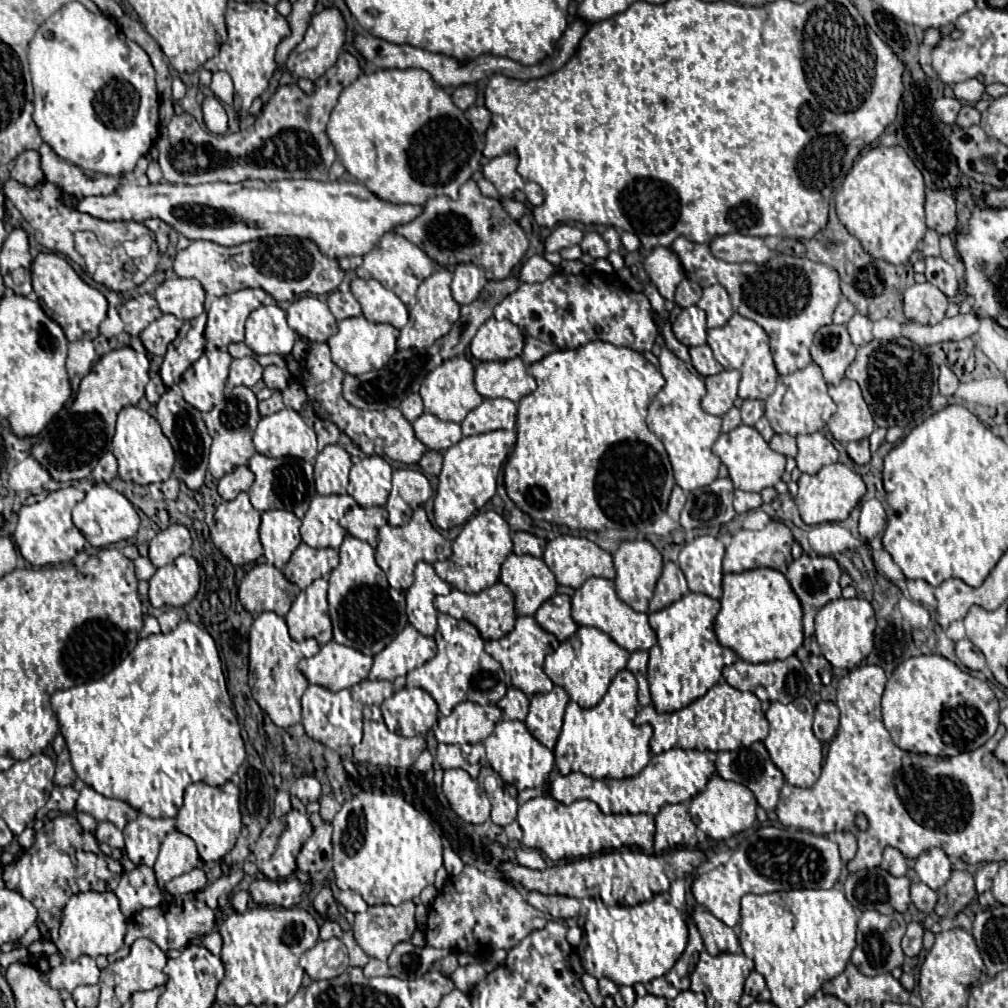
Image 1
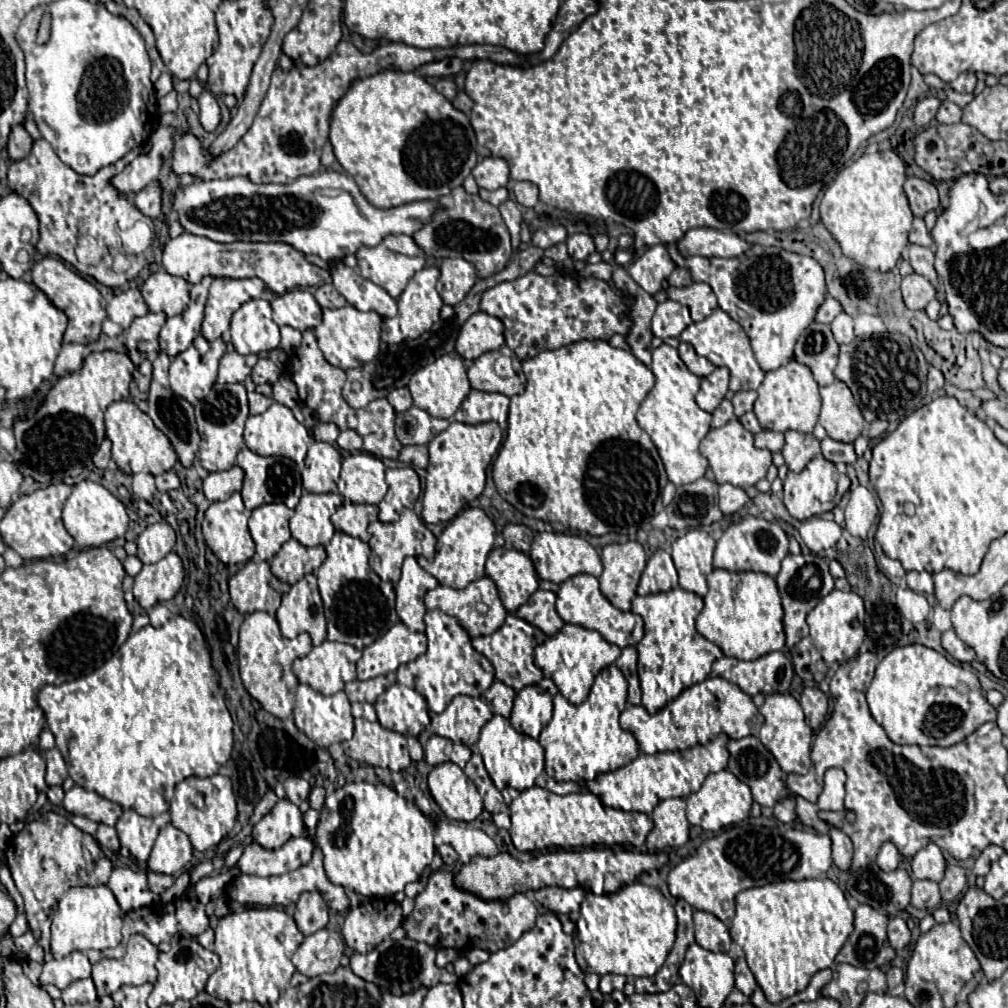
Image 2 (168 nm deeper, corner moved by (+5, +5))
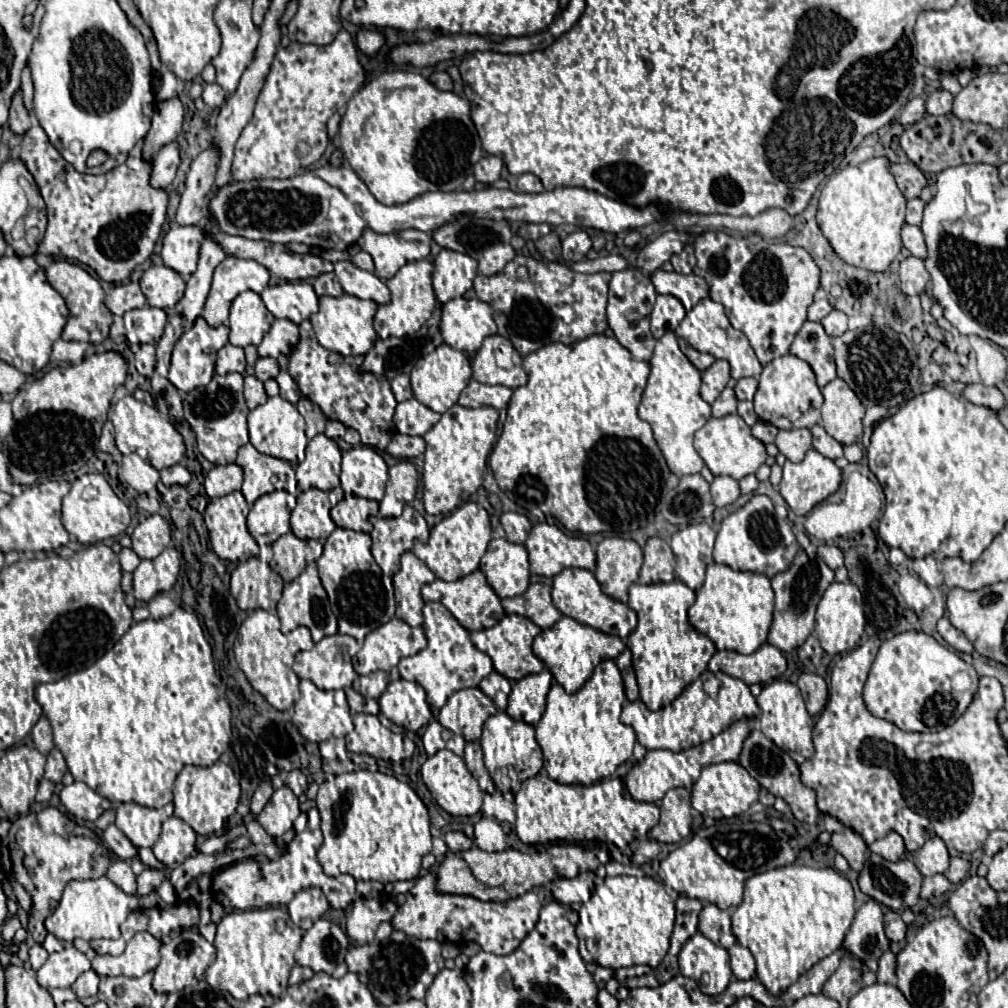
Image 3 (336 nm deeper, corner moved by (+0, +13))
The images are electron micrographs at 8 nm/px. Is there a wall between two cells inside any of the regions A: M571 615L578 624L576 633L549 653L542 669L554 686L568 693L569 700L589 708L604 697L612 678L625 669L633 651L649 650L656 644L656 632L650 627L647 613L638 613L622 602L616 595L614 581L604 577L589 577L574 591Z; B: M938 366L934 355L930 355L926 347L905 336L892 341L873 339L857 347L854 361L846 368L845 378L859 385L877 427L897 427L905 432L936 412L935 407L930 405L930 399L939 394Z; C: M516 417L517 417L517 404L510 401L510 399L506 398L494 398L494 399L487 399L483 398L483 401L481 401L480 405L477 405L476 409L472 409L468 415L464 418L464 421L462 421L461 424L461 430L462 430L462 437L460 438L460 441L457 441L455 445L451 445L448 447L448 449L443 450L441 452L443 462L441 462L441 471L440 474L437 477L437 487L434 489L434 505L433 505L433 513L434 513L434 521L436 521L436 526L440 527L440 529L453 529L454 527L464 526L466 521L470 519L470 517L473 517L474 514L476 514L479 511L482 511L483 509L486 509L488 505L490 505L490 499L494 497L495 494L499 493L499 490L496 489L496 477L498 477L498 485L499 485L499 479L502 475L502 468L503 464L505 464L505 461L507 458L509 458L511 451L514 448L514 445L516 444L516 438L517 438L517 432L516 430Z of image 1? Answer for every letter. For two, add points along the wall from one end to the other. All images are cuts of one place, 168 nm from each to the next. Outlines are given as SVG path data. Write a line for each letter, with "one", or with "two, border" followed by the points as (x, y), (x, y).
A: two, border (578, 626), (586, 625), (599, 628), (630, 653)
B: one
C: two, border (514, 431), (496, 428), (488, 432), (462, 436)

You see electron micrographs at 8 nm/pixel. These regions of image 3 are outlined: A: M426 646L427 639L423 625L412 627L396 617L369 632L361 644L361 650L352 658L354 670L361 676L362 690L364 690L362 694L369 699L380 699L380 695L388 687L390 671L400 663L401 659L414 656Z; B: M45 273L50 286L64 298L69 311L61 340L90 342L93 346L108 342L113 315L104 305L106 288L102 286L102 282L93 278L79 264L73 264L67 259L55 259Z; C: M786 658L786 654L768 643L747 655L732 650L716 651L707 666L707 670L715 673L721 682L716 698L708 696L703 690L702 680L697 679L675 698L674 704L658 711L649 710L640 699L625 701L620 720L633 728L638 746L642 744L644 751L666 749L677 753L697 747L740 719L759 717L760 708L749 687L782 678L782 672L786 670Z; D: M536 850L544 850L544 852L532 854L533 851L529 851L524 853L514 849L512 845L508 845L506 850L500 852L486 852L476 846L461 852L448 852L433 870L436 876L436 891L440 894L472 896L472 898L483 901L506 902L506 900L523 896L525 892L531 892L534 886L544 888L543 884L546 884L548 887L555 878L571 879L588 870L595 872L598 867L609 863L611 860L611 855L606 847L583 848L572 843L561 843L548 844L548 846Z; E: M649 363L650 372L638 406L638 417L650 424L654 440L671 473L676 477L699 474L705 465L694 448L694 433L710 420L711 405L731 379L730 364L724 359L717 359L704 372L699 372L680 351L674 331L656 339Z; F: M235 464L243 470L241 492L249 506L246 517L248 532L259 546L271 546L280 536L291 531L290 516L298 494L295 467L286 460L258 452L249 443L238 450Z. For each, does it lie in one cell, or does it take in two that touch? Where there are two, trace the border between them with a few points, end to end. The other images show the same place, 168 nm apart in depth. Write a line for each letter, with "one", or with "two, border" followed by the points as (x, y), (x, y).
A: two, border (389, 672), (377, 670), (361, 676)
B: one
C: two, border (715, 673), (718, 670), (723, 671), (741, 679), (749, 686)
D: one
E: two, border (701, 372), (699, 394), (710, 405)
F: two, border (295, 496), (290, 491), (275, 489), (261, 495), (250, 507)

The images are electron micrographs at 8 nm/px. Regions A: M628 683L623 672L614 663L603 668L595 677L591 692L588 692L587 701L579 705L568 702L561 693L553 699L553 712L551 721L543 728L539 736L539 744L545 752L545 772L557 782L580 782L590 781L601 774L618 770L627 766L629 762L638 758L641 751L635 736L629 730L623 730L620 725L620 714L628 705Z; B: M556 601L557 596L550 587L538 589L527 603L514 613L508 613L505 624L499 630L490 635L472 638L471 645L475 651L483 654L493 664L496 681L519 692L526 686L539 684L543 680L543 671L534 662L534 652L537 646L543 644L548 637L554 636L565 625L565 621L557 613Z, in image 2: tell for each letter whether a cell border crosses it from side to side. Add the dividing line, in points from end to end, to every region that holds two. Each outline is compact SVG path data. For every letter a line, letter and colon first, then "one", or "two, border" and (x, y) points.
A: one
B: two, border (514, 613), (538, 627), (547, 637)

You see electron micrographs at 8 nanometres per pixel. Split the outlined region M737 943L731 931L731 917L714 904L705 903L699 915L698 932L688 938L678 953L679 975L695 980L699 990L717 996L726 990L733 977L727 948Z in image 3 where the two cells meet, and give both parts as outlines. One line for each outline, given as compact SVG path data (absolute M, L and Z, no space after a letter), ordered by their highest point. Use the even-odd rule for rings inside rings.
M714 904L703 905L699 915L698 932L725 949L737 943L731 931L731 917Z
M696 932L678 953L679 975L695 980L699 990L717 996L726 990L733 977L728 951Z

